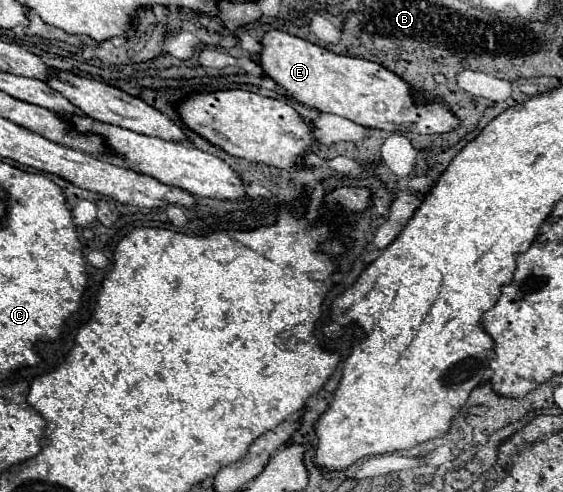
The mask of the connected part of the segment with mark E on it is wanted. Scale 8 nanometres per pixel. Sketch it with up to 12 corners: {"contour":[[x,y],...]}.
{"contour":[[283,31],[257,63],[297,103],[369,129],[447,133],[385,67]]}

